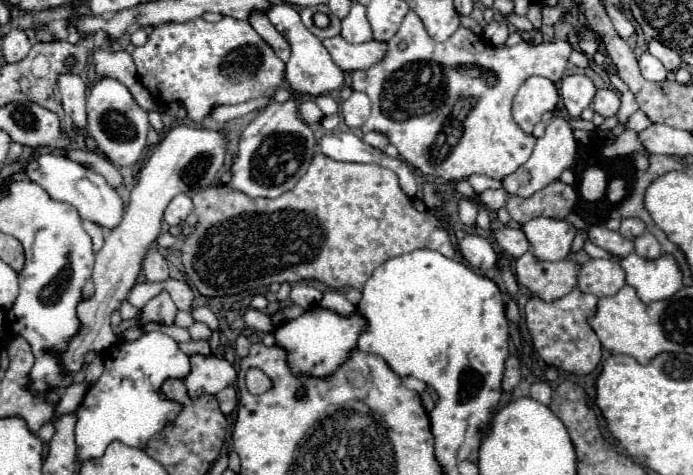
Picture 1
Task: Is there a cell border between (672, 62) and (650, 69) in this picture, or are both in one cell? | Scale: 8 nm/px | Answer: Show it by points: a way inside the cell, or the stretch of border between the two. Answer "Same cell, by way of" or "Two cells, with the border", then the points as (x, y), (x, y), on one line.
Two cells, with the border (644, 49), (651, 53), (653, 57), (659, 59), (659, 61), (663, 63), (665, 69), (667, 69), (668, 72)

